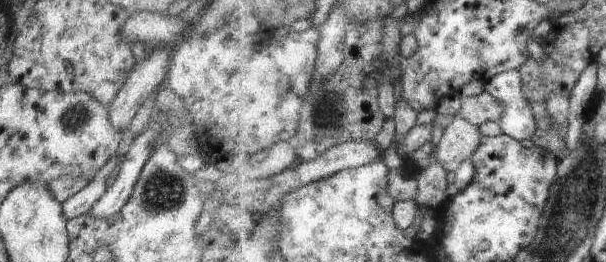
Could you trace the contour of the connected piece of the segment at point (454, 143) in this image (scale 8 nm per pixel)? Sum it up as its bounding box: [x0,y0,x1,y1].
[434,116,483,172]

